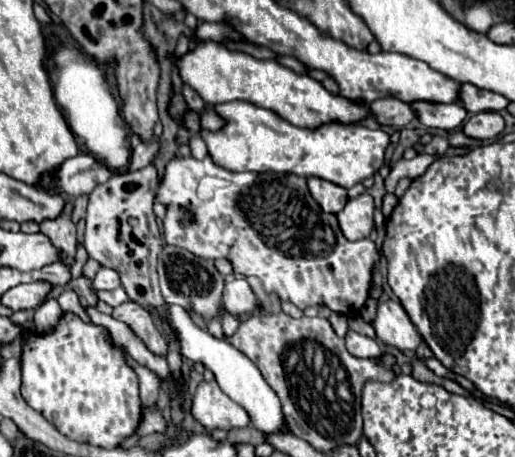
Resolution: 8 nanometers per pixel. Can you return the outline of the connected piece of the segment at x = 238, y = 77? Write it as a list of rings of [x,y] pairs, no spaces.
[[[201,41],[183,57],[171,55],[169,59],[179,69],[179,77],[183,79],[183,83],[195,89],[205,103],[215,105],[237,99],[249,101],[257,107],[275,111],[297,127],[319,127],[331,121],[357,123],[369,115],[369,107],[365,103],[359,105],[341,95],[331,95],[319,81],[307,75],[297,75],[277,61],[261,61],[249,53],[229,49],[217,41]]]

